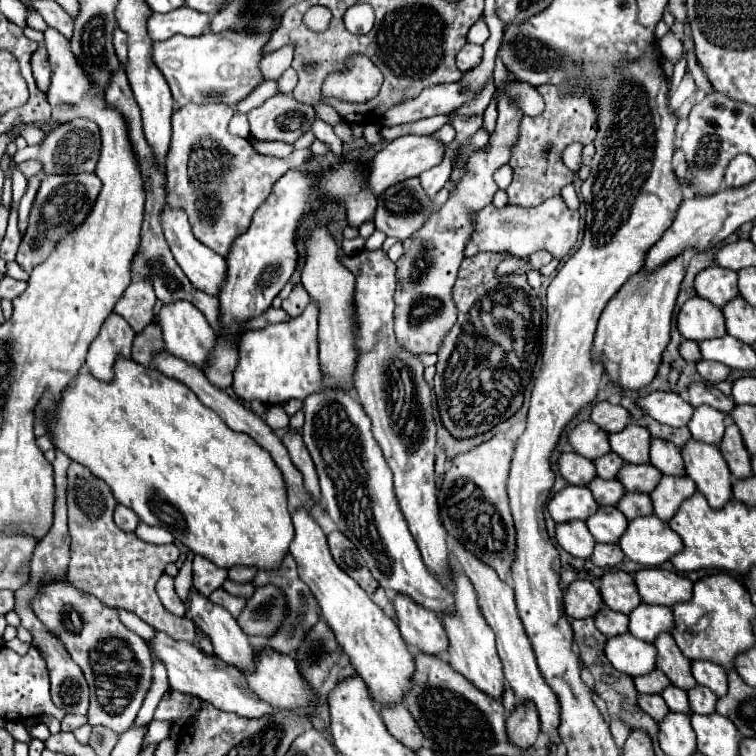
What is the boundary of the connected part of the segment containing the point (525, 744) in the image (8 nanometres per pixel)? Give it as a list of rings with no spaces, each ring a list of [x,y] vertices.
[[[518,704],[518,710],[506,718],[508,742],[520,746],[520,750],[528,750],[534,746],[540,734],[538,714],[532,704]]]

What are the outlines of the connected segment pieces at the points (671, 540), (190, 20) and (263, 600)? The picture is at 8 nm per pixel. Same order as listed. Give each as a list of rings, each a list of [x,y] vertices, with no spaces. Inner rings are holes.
[[[656,516],[630,520],[618,544],[630,560],[648,568],[662,566],[684,548],[680,536]]]
[[[188,6],[172,10],[168,14],[152,14],[148,20],[148,34],[152,40],[168,40],[174,34],[200,36],[208,30],[210,16],[196,12]]]
[[[262,586],[246,602],[246,610],[242,610],[238,618],[238,626],[248,636],[268,638],[284,618],[284,594],[276,586]]]

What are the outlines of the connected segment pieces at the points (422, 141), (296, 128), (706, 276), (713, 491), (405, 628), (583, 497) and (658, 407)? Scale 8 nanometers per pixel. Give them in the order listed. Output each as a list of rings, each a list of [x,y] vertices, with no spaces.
[[[406,134],[406,136],[400,136],[392,142],[388,142],[376,156],[374,160],[370,162],[370,174],[368,174],[368,186],[370,190],[378,196],[382,194],[388,186],[392,184],[398,184],[406,178],[412,178],[412,176],[420,176],[422,172],[434,168],[436,164],[440,164],[446,156],[446,144],[440,142],[438,138],[434,138],[432,134],[426,134],[426,136],[418,136],[418,134]]]
[[[276,94],[260,108],[248,112],[250,134],[258,140],[282,140],[296,142],[310,130],[316,114],[314,108],[296,102],[290,94]]]
[[[708,266],[696,274],[694,288],[700,298],[706,298],[714,306],[722,308],[738,296],[738,274],[720,266]]]
[[[690,438],[680,452],[684,456],[686,476],[694,480],[712,508],[722,508],[732,496],[732,476],[718,446]]]
[[[404,594],[394,598],[394,606],[404,642],[416,652],[444,658],[448,652],[448,636],[438,616],[422,606],[416,606],[416,602]]]
[[[564,486],[548,500],[548,512],[554,522],[568,522],[568,520],[584,520],[598,510],[592,492],[586,486]]]
[[[652,392],[648,396],[640,396],[636,400],[636,406],[640,406],[648,416],[658,420],[660,424],[672,428],[686,426],[694,412],[694,408],[688,406],[688,402],[682,400],[676,392]]]

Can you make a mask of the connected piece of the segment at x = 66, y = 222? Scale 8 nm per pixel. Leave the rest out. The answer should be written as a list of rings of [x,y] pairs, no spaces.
[[[80,172],[80,174],[46,174],[42,178],[34,206],[30,210],[28,230],[22,238],[18,254],[16,254],[16,262],[20,264],[20,268],[24,272],[30,274],[30,270],[34,266],[38,266],[40,262],[44,262],[44,258],[48,258],[48,254],[54,250],[56,242],[64,236],[64,232],[70,232],[76,226],[80,226],[80,222],[84,222],[84,218],[92,210],[92,204],[96,202],[100,188],[102,188],[102,182],[98,180],[96,174],[84,174],[84,172]]]

